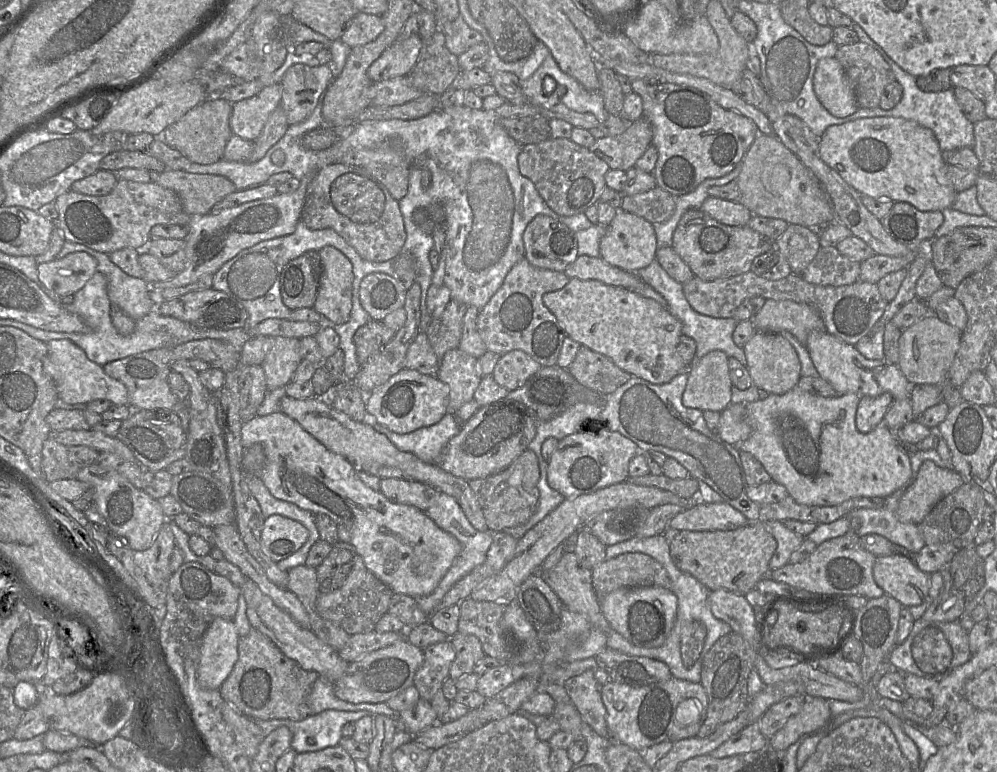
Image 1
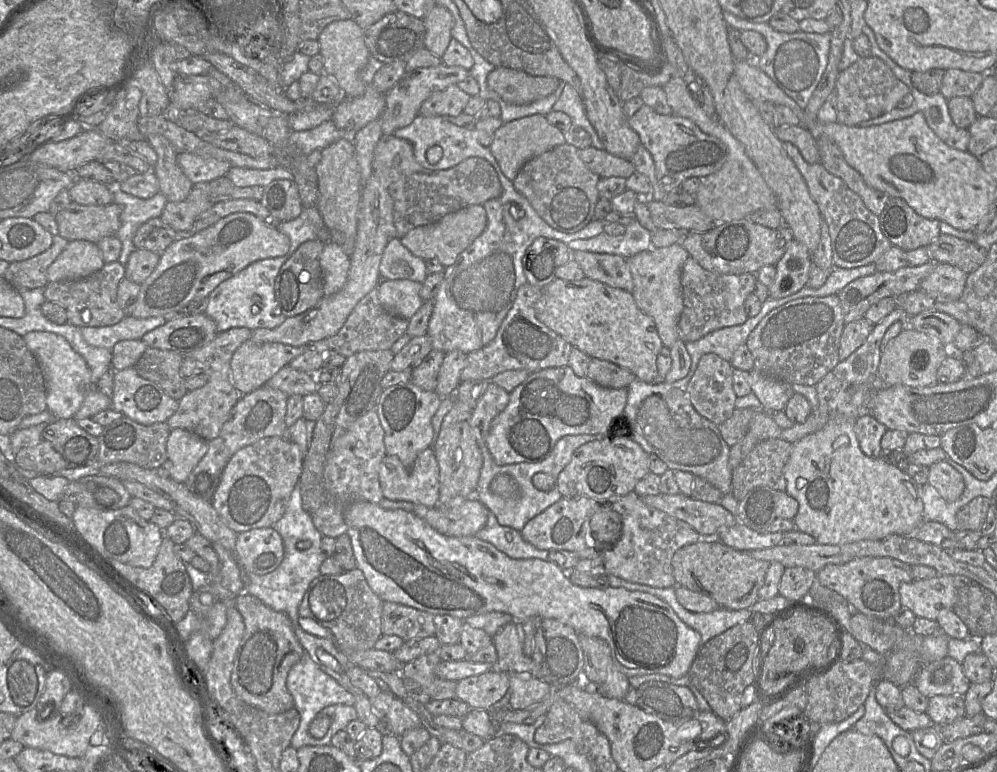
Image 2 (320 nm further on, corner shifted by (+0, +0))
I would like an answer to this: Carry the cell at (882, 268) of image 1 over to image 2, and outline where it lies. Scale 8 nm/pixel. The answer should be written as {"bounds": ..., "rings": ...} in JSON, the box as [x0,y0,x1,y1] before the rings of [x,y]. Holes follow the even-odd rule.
{"bounds":[746,295,845,386],"rings":[[[838,295],[803,297],[773,309],[755,327],[746,345],[754,359],[754,369],[789,384],[816,386],[839,362],[839,347],[845,326]]]}

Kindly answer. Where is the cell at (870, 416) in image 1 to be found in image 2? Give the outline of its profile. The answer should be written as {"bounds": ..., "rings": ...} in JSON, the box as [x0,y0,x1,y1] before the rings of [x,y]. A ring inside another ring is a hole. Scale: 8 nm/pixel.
{"bounds":[854,413,887,458],"rings":[[[862,413],[854,423],[854,431],[862,452],[878,458],[883,454],[881,439],[887,427],[877,421],[870,413]]]}

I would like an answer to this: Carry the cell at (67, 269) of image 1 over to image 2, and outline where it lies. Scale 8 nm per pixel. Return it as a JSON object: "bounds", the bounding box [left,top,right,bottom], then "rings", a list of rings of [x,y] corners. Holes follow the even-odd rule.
{"bounds":[47,240,104,282],"rings":[[[85,240],[69,241],[47,270],[48,282],[78,280],[98,272],[104,266],[97,244]]]}

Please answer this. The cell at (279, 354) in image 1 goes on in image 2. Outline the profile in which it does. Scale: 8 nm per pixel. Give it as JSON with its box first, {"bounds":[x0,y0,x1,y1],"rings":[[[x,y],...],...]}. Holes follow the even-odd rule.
{"bounds":[185,384,287,501],"rings":[[[266,384],[250,393],[241,395],[229,418],[222,426],[219,436],[208,441],[206,454],[185,481],[187,488],[197,497],[212,501],[225,467],[238,450],[265,437],[286,437],[287,398],[285,393]]]}

